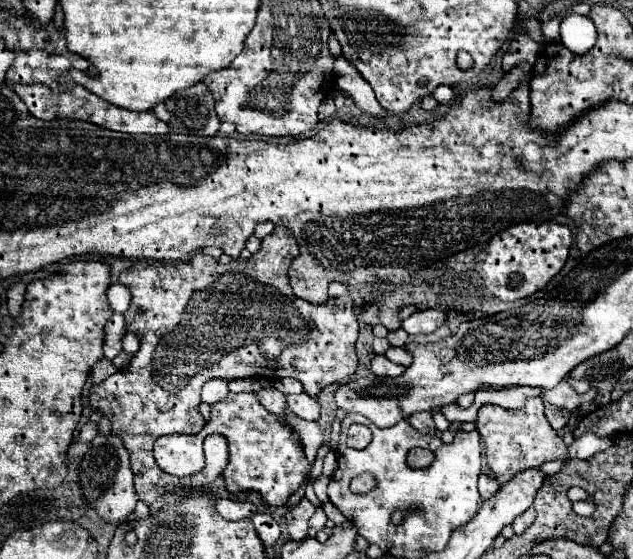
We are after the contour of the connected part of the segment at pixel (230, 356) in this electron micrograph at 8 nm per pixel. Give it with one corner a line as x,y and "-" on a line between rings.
276,227
268,237
262,239
262,249
248,261
230,259
226,254
213,258
203,253
194,255
188,263
154,263
136,261
126,269
120,281
130,289
132,303
124,313
126,327
140,339
138,353
130,359
124,369
118,369
112,377
92,387
90,403
94,409
100,407
104,417
112,423
112,433
118,435
130,451
130,463
134,471
136,493
142,501
152,505
164,493
180,493
184,485
202,487
218,479
228,461
228,445
220,435
210,435
204,441
206,465
194,475
194,483
180,483
180,479
166,475
154,461
152,445
158,437
168,433
200,433
206,421
198,413
200,389
214,377
242,379
242,377
294,377
304,385
304,393
318,397
318,393
332,383
340,383
356,373
356,339
358,321
352,309
334,305
312,305
298,299
288,283
288,267
300,249
294,235
286,227

